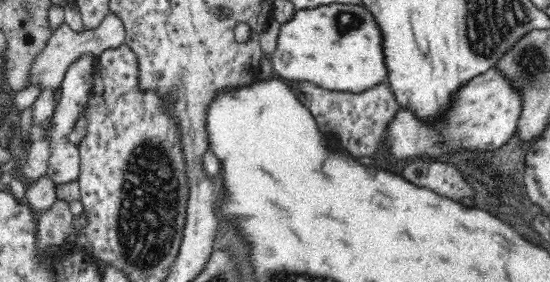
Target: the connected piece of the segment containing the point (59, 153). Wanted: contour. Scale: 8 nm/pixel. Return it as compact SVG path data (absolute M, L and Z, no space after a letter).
M86 53L68 65L58 87L58 99L52 116L47 118L41 126L33 126L29 136L30 144L34 139L44 139L48 144L48 159L46 159L46 173L44 175L48 176L56 185L76 181L79 178L81 164L79 149L68 139L68 135L74 131L78 119L82 117L82 113L90 101L97 59L96 54Z

